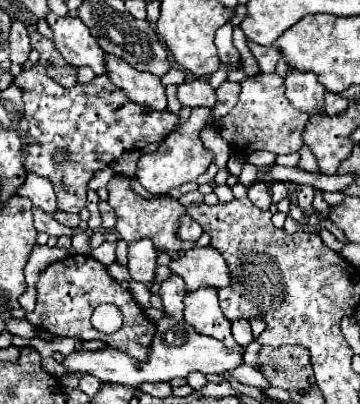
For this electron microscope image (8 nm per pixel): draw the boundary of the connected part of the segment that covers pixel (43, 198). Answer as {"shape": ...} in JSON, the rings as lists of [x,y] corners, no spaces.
{"shape":[[[28,175],[26,183],[18,189],[18,195],[20,197],[28,197],[34,207],[46,211],[48,215],[54,215],[58,211],[56,193],[54,193],[54,187],[52,187],[52,183],[48,179],[42,179],[42,177],[36,177],[36,175]]]}

